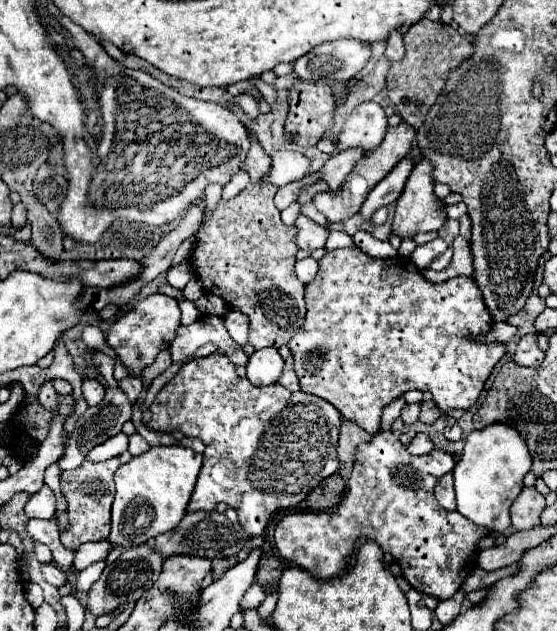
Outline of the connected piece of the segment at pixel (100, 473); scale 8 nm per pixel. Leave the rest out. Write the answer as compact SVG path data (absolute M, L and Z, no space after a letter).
M111 458L105 462L83 462L79 468L61 474L61 490L67 498L67 514L69 514L69 530L61 534L61 542L67 548L79 548L85 542L105 540L109 536L111 522L111 504L115 496L113 474L121 466L119 458Z

